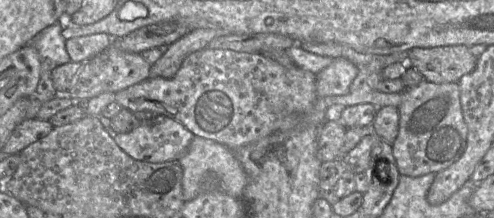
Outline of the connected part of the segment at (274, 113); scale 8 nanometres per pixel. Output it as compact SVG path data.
M204 48L188 55L182 62L181 67L172 78L164 78L162 76L149 77L146 80L134 84L118 93L116 93L115 101L123 108L127 108L131 112L150 111L157 115L164 115L173 118L182 123L195 136L205 139L211 139L223 144L230 150L241 149L242 147L253 144L260 139L270 135L278 130L278 122L290 115L309 115L319 99L316 89L317 75L300 68L296 65L283 64L267 54L262 53L246 53L234 50L210 49Z

